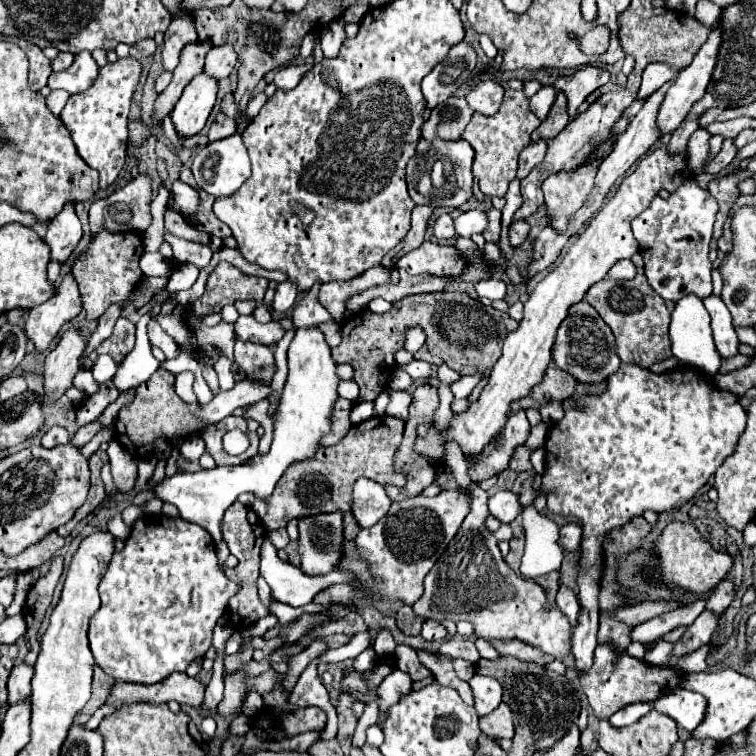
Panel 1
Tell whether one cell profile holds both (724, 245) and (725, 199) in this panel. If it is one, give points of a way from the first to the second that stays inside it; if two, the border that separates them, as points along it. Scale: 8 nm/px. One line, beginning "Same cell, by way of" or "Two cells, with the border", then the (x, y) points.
Two cells, with the border (717, 240), (723, 234), (724, 224), (726, 223), (726, 220), (728, 220), (728, 217), (730, 216)

